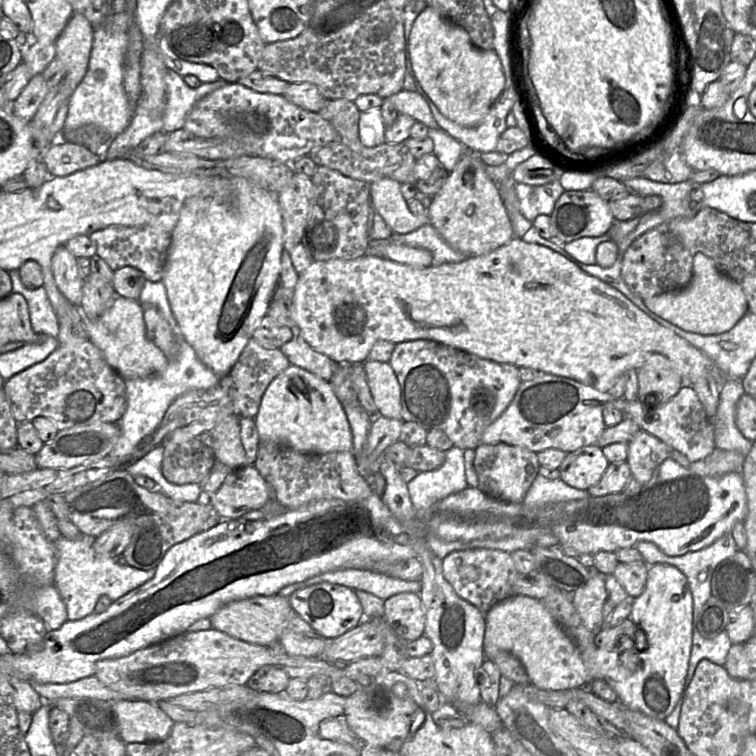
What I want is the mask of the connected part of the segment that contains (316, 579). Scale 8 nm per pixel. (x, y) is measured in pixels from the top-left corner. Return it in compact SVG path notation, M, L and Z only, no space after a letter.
M348 568L333 570L316 575L300 583L287 585L280 590L278 595L289 598L289 596L299 589L322 582L343 585L354 591L363 590L382 600L403 592L420 594L422 587L419 580L406 581L374 571Z

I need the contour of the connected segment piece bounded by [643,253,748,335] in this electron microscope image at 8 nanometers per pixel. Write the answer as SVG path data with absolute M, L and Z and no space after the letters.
M702 253L693 258L693 277L683 289L665 292L643 300L653 313L681 329L702 335L719 334L730 330L748 311L742 287L722 274L714 262Z

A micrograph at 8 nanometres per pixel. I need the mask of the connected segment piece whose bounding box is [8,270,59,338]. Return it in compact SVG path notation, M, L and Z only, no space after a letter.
M10 270L8 275L12 282L12 292L20 294L26 300L31 328L37 335L58 337L59 324L57 316L42 286L30 289L21 281L19 270Z

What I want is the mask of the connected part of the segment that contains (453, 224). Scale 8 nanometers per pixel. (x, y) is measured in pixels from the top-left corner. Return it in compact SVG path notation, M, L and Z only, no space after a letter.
M464 147L458 163L426 208L429 224L438 235L452 249L467 257L487 254L513 238L512 226L500 197L499 187L488 176L480 155L481 153Z

